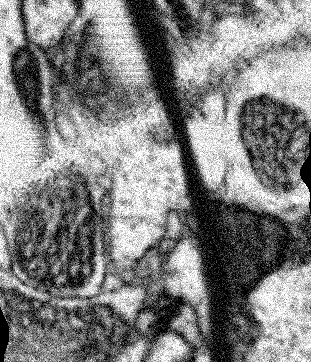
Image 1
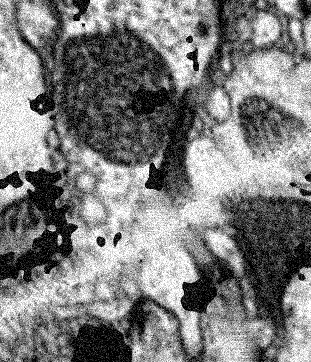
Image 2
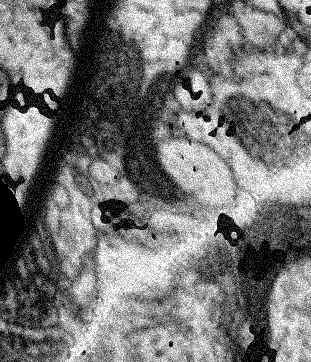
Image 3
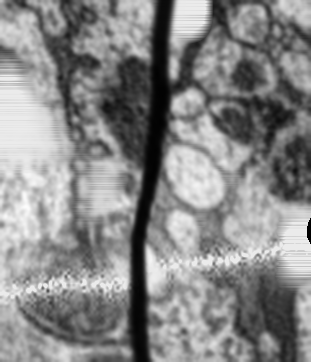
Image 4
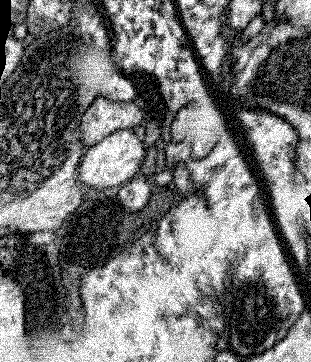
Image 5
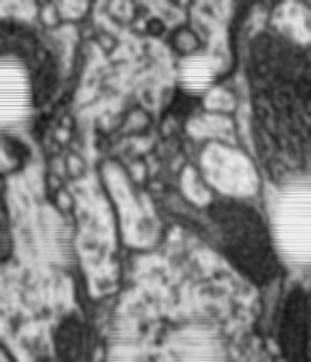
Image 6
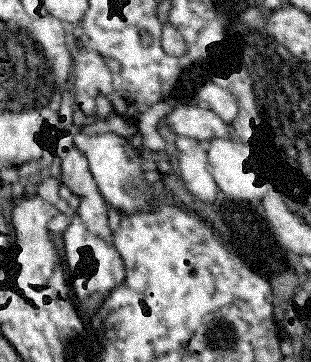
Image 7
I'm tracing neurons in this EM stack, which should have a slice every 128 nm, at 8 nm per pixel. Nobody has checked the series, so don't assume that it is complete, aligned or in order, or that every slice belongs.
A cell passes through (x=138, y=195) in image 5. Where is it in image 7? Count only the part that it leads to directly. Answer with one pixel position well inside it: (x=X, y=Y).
(x=194, y=156)

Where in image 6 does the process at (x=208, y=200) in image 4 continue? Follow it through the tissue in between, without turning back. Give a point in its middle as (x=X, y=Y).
(x=230, y=172)

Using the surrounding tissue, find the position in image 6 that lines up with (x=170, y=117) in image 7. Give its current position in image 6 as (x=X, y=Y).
(x=169, y=119)

